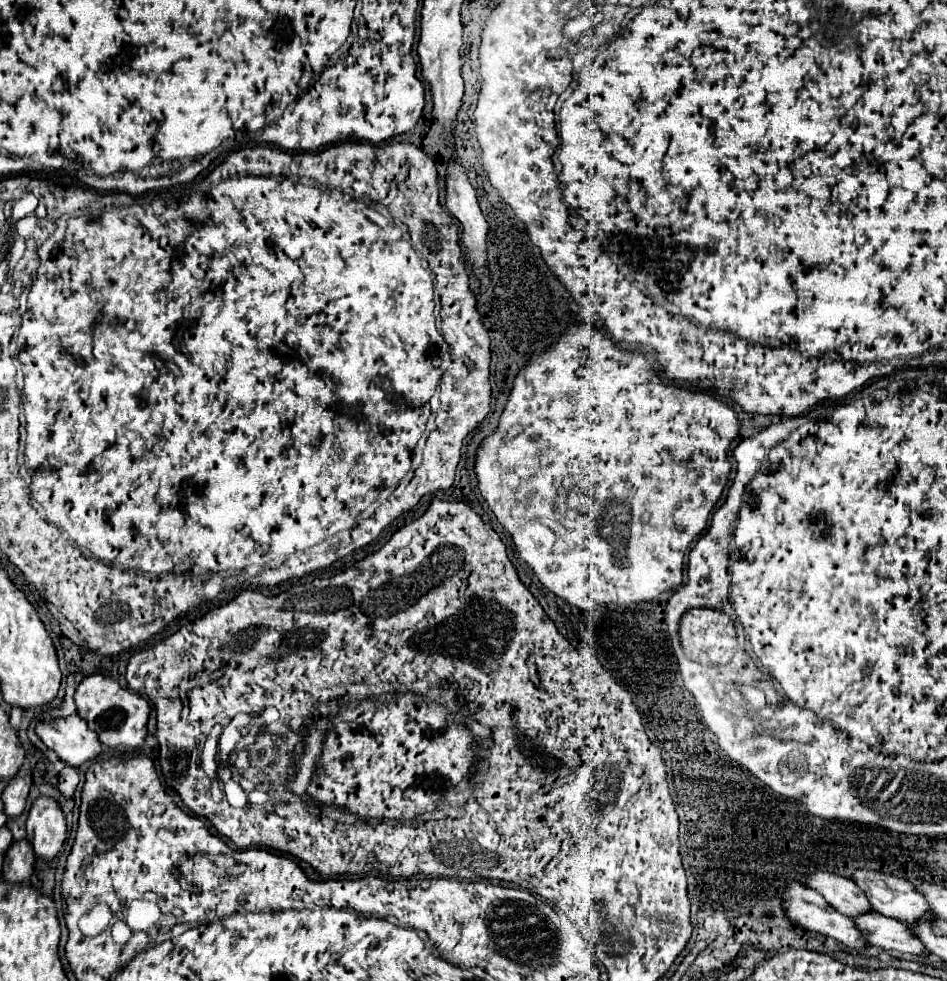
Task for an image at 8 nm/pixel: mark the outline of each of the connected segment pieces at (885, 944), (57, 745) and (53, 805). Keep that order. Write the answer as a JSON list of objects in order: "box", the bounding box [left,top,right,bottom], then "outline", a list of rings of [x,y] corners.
[{"box":[856,912,930,956],"outline":[[[868,912],[864,916],[858,916],[856,922],[860,922],[860,930],[868,934],[868,942],[872,942],[872,946],[884,950],[898,950],[914,956],[930,954],[922,940],[908,926],[896,922],[894,918],[884,918],[878,912]]]},{"box":[34,714,102,766],"outline":[[[78,714],[38,722],[34,730],[42,742],[52,748],[68,766],[82,766],[84,762],[92,762],[102,752],[98,734],[90,730],[88,722]]]},{"box":[26,796,66,860],"outline":[[[38,796],[28,812],[26,832],[36,856],[42,860],[52,860],[66,840],[66,818],[58,800]]]}]

